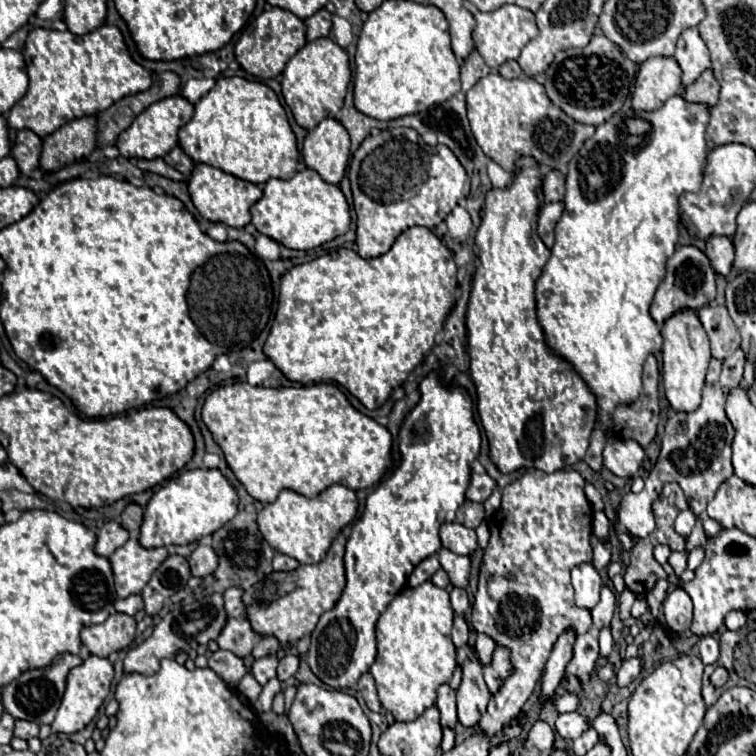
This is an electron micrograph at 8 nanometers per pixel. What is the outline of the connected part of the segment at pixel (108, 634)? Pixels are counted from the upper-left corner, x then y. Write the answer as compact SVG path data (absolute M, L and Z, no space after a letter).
M111 614L103 624L81 630L81 642L91 654L107 658L111 652L125 650L135 640L135 618L127 614Z

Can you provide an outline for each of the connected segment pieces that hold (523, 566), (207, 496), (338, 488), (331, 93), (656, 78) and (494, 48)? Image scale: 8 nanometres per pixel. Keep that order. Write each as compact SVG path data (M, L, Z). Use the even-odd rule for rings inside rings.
M529 470L509 486L501 490L503 500L501 508L489 520L491 540L483 554L479 588L473 602L471 624L477 632L483 632L495 640L497 646L505 646L511 650L511 676L503 682L499 692L491 694L487 712L479 720L479 730L493 734L503 728L511 718L515 718L529 696L535 692L551 648L555 640L567 632L567 628L575 628L575 634L582 635L591 628L591 614L581 610L573 602L573 586L571 586L571 568L577 564L585 564L591 560L591 522L593 510L585 498L585 480L575 470L557 470L547 474L543 470Z
M185 470L161 486L145 508L145 518L141 524L139 542L145 548L171 546L171 544L191 544L199 538L217 532L227 524L237 512L239 496L229 480L219 470Z
M343 484L329 486L317 498L307 498L293 490L281 490L279 498L259 512L257 524L273 550L295 558L299 564L315 564L325 558L333 538L355 520L357 506L355 492Z
M331 38L307 42L283 70L283 96L301 128L315 128L323 118L333 118L341 108L351 82L351 68L347 52Z
M653 56L639 66L631 102L635 110L657 110L681 90L681 72L675 58Z
M503 4L501 8L493 10L493 12L479 12L479 10L471 10L475 20L477 20L477 28L473 32L473 40L475 40L475 48L477 52L483 56L483 60L487 62L487 66L497 68L507 60L517 60L523 46L537 36L537 24L535 24L535 14L527 8L515 6L515 4Z

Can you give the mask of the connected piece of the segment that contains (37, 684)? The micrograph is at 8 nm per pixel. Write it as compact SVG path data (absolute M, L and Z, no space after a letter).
M63 654L63 656L55 658L47 668L21 674L15 682L3 686L5 712L9 712L13 718L19 718L19 720L29 720L35 724L51 724L55 718L55 712L61 704L63 692L65 692L65 678L67 678L69 670L75 668L77 664L81 664L79 656Z

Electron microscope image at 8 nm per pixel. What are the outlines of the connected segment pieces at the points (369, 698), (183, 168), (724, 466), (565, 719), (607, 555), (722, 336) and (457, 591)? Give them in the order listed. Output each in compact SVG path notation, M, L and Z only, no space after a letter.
M365 672L365 674L359 678L357 690L359 690L359 694L363 696L363 700L365 700L365 704L367 704L369 710L373 710L373 712L379 712L379 710L381 710L381 702L379 702L379 696L377 696L375 680L373 680L373 676L371 676L369 672Z
M175 146L175 148L165 156L165 162L167 162L169 166L173 166L175 170L179 170L183 176L189 176L191 170L193 170L193 166L195 166L195 162L183 152L181 146Z
M705 384L703 402L693 412L675 412L665 422L665 436L661 442L661 454L655 468L645 480L645 492L655 500L665 482L677 482L689 502L689 510L699 518L709 500L713 500L717 488L733 474L731 466L731 442L735 430L725 414L725 390L721 386Z
M569 712L569 714L559 714L559 718L555 720L555 730L559 736L563 738L579 738L583 734L585 728L589 728L591 724L577 712Z
M593 536L593 552L595 552L595 556L593 556L595 568L603 570L603 568L609 564L609 560L611 560L611 544L609 544L609 542L601 544L601 542Z
M703 306L699 312L699 320L705 326L711 340L711 354L717 360L729 358L741 344L741 336L729 318L725 306Z
M453 588L451 590L451 604L457 616L465 616L467 608L469 608L469 596L463 588Z

